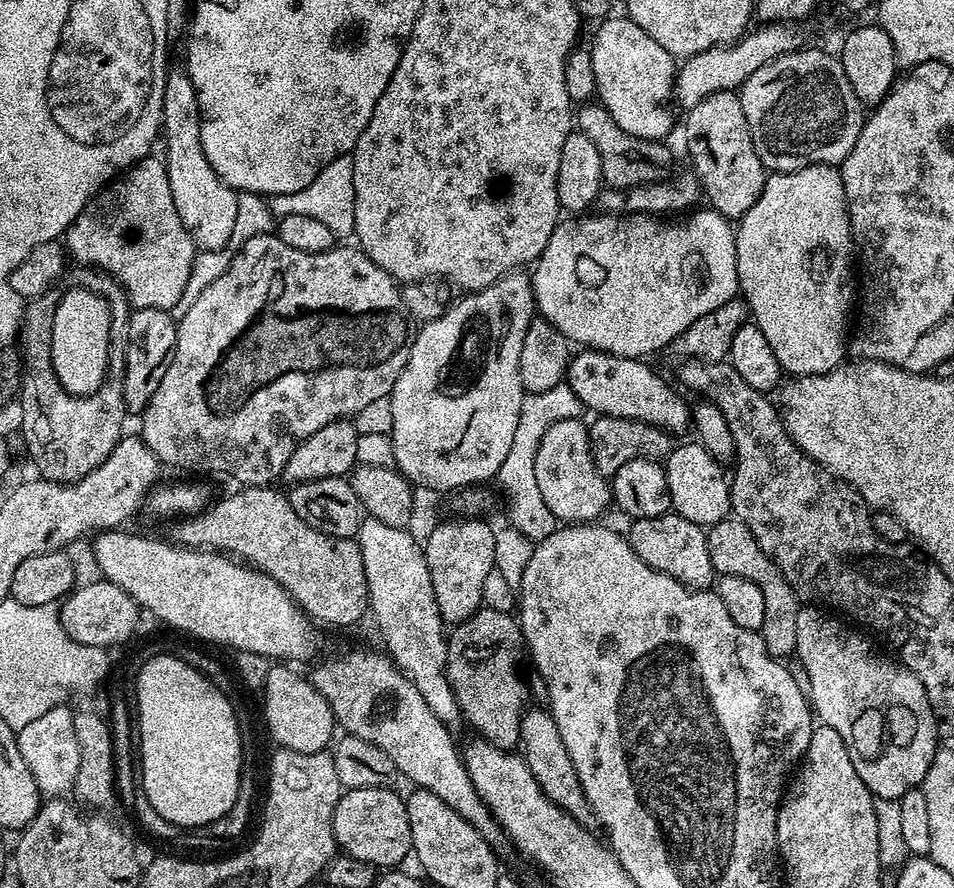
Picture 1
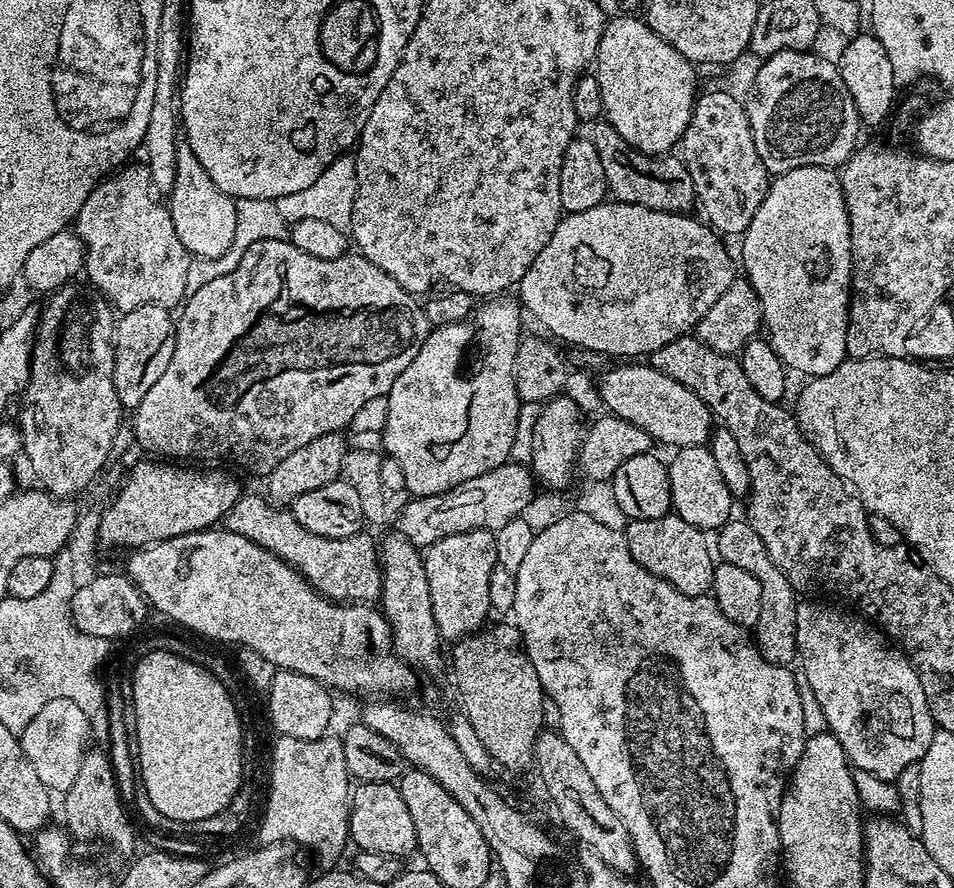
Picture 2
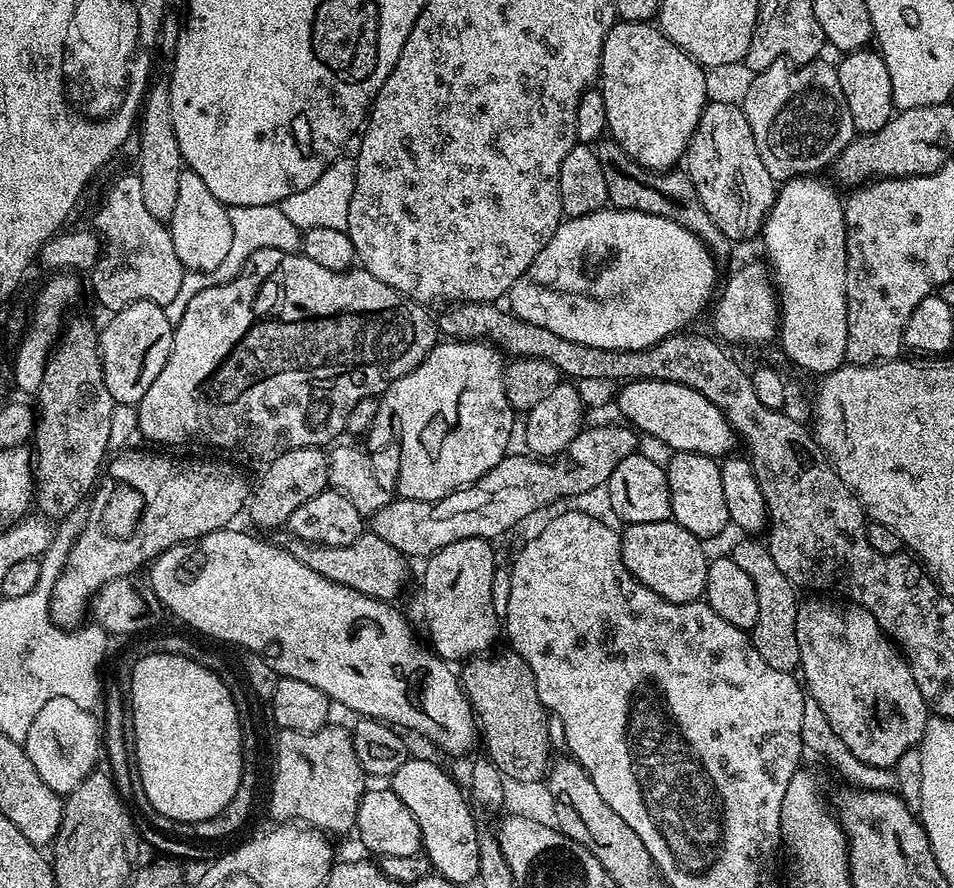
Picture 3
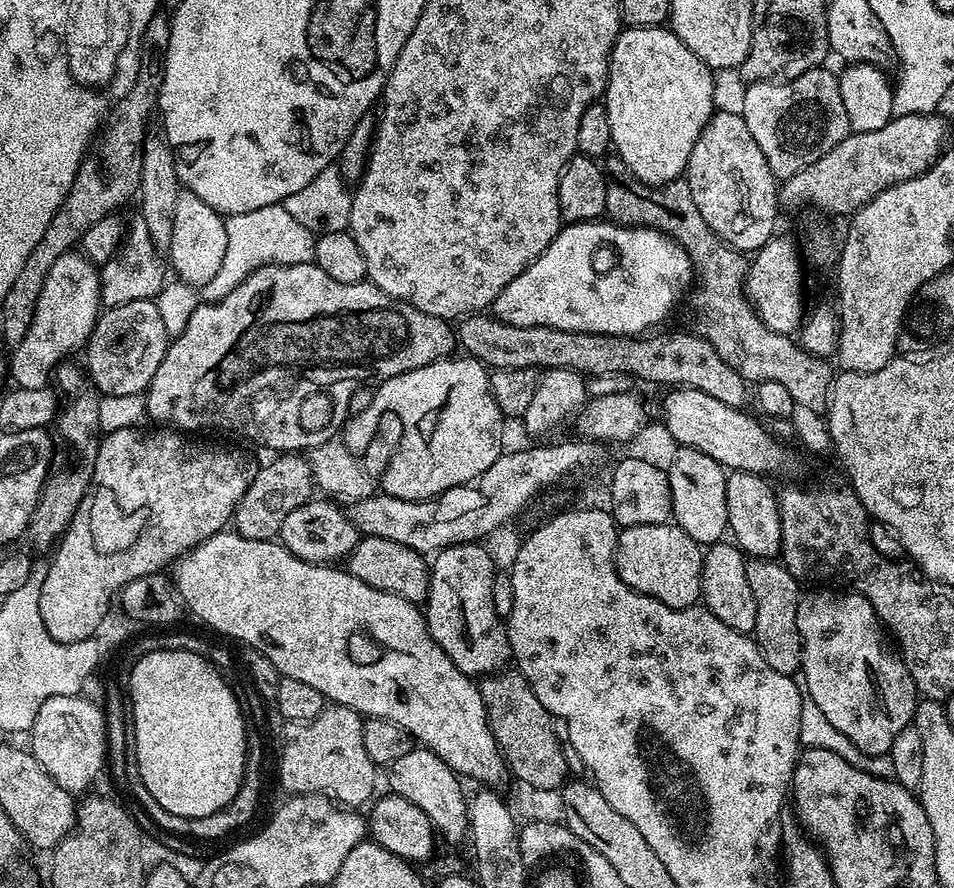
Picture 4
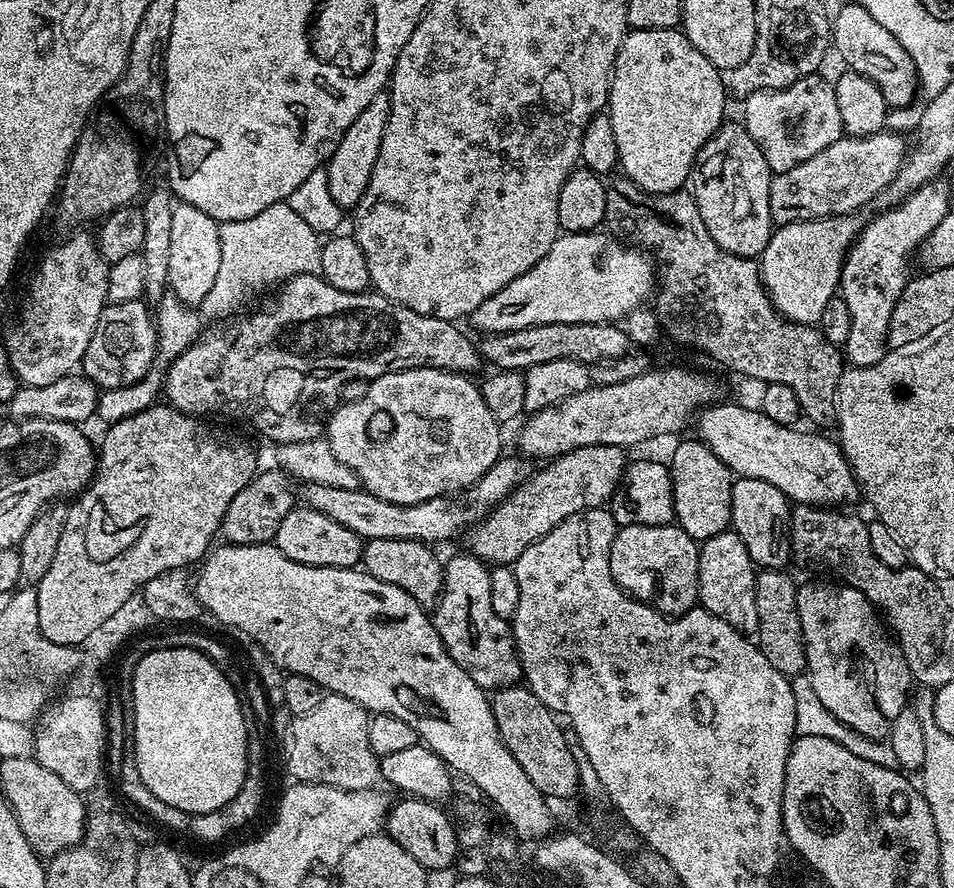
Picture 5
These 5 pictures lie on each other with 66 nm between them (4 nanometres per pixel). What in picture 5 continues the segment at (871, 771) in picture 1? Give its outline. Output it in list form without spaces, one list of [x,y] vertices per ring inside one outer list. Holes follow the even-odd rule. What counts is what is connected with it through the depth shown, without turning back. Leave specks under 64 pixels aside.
[[[839,582],[820,583],[824,584],[801,583],[796,590],[808,663],[806,673],[814,694],[830,714],[850,729],[883,741],[892,731],[894,718],[910,704],[914,681],[908,663],[876,609],[857,588]]]

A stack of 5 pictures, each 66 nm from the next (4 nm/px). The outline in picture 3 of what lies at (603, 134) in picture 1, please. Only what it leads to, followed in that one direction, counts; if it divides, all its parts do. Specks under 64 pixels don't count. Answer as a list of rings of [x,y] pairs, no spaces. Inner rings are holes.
[[[604,138],[595,145],[598,163],[602,166],[602,175],[606,178],[608,202],[613,208],[636,208],[646,214],[658,214],[662,218],[670,218],[670,222],[678,222],[686,230],[707,244],[713,256],[723,258],[728,252],[730,241],[728,237],[714,226],[710,214],[702,206],[702,198],[698,198],[698,190],[694,190],[694,182],[684,170],[665,170],[654,172],[640,167],[622,146],[611,138]]]

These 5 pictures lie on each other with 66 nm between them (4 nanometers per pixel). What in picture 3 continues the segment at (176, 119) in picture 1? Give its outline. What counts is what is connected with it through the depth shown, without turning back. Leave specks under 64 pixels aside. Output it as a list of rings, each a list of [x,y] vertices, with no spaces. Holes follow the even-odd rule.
[[[185,171],[178,178],[178,202],[174,206],[174,214],[170,221],[170,231],[174,242],[174,254],[184,263],[185,269],[201,268],[204,274],[211,273],[230,254],[230,245],[234,243],[234,226],[230,226],[230,214],[228,208],[206,187],[206,182],[198,178],[198,174]]]

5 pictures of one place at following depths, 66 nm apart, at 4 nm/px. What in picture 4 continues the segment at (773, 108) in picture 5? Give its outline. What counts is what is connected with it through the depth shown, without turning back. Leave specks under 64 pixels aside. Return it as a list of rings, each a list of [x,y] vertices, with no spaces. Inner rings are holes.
[[[828,66],[811,68],[791,78],[760,80],[745,89],[738,111],[754,142],[758,142],[758,150],[766,154],[777,181],[789,180],[798,170],[806,170],[850,135],[840,82]]]

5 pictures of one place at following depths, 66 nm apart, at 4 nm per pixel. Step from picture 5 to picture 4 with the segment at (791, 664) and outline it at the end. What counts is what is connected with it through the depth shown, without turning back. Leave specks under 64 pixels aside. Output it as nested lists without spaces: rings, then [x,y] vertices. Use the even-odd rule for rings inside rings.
[[[749,559],[746,563],[746,582],[750,582],[750,594],[754,594],[756,599],[756,630],[754,639],[756,645],[760,647],[760,653],[770,662],[778,674],[786,674],[795,677],[801,671],[804,663],[804,651],[800,645],[800,635],[798,634],[798,602],[802,595],[801,581],[795,580],[784,567],[779,559]]]

